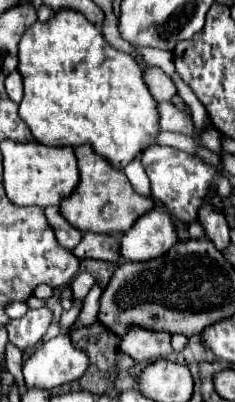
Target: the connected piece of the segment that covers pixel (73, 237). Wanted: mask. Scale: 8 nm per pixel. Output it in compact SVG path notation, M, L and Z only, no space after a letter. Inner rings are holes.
M44 208L44 216L46 216L46 220L50 220L50 226L54 228L54 234L56 234L56 240L60 246L72 250L82 240L82 232L76 230L74 226L70 226L62 218L58 208Z

